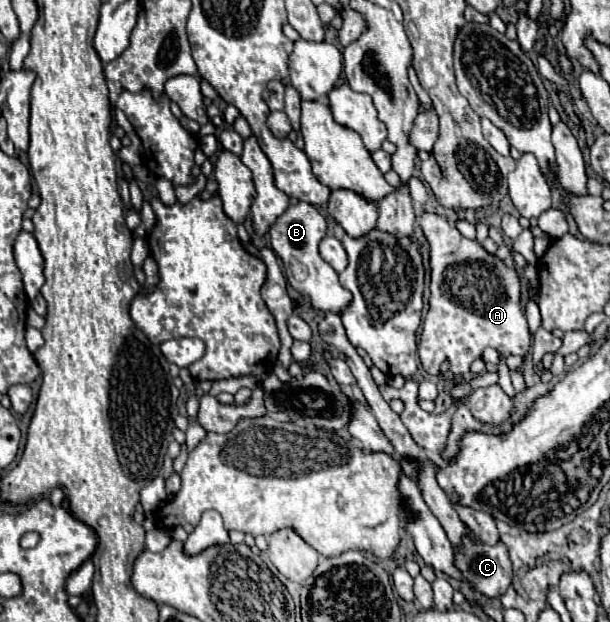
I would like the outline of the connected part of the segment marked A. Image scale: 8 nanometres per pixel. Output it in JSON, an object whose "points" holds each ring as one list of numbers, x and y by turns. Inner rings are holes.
{"points":[[424,211,418,225,430,245,430,297,418,345,424,371,442,377,440,367,448,363,452,375,468,375,472,361,480,359,486,347,494,347,500,355,526,355,532,335,520,305,522,287,516,269,488,253,476,239,460,235,438,213]]}

